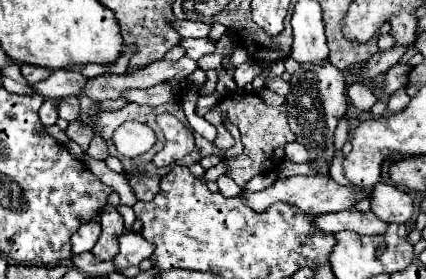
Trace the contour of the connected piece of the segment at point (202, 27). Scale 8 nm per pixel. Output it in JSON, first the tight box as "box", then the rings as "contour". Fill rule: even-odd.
{"box":[173,20,211,38],"contour":[[[175,20],[173,28],[183,38],[207,38],[211,32],[211,26],[205,22],[193,22],[193,20]]]}

